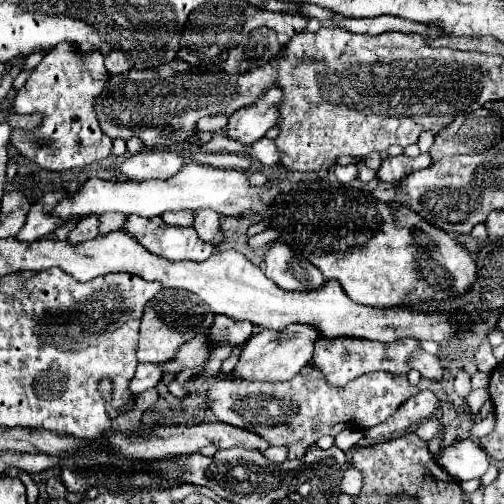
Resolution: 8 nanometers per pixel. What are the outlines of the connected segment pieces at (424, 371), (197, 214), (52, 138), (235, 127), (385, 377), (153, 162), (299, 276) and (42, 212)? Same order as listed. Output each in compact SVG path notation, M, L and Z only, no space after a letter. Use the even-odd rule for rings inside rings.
M416 351L414 355L410 355L408 365L410 365L412 369L420 371L422 377L428 377L428 379L432 379L433 382L439 382L443 379L444 368L440 361L438 361L434 355L426 353L426 351Z
M194 211L194 229L204 241L214 243L220 235L220 215L216 211Z
M58 43L58 47L54 47L54 51L50 51L50 55L46 55L38 63L38 67L32 71L30 79L16 93L16 99L14 99L16 113L38 111L38 113L44 113L44 121L34 133L28 133L28 135L24 131L12 131L12 135L10 135L12 147L18 149L24 157L36 161L42 169L52 169L52 171L66 171L72 167L86 167L94 161L104 161L112 153L112 139L104 131L100 131L94 103L96 103L98 95L102 93L102 89L106 87L108 79L110 77L104 67L104 55L100 51L90 51L90 55L78 55L78 51L74 51L74 47L70 47L70 43ZM36 137L44 137L46 141L50 141L50 147L38 147L34 143Z
M272 85L254 105L242 107L228 119L228 137L240 143L256 143L280 119L278 105L282 101L280 87Z
M308 365L294 379L290 379L286 383L242 383L242 381L234 381L234 379L220 379L220 381L212 383L212 387L208 389L206 395L208 395L208 405L218 421L246 429L250 433L256 433L270 445L288 447L288 459L304 459L308 447L312 447L322 435L336 437L344 429L364 431L368 427L380 425L388 417L392 417L394 411L402 403L406 403L410 397L414 397L418 393L420 393L420 389L416 385L410 385L406 375L392 375L386 371L366 373L362 377L348 381L348 385L334 387L326 381L324 373L318 367Z
M142 151L128 157L120 165L120 173L130 179L170 179L184 165L184 157L176 151Z
M282 241L268 245L264 255L264 273L286 291L310 291L322 287L326 281L318 267L314 267L306 257L292 253L292 249Z
M64 191L44 193L42 199L32 205L26 225L20 229L20 233L16 237L20 241L36 241L36 239L50 235L56 227L60 227L62 221L56 215L50 215L50 211L54 211L54 203L58 203L58 199L62 199L62 195L68 195L68 193L64 193Z

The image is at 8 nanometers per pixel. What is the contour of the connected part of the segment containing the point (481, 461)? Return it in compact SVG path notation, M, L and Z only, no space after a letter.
M462 439L452 447L442 449L438 463L456 481L470 481L480 479L488 471L490 459L486 451L482 451L482 447L478 447L474 441Z

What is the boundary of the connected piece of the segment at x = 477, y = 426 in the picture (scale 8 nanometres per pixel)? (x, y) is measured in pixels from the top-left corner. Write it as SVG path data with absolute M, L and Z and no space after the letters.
M494 413L488 415L484 421L474 423L474 427L470 429L470 435L472 435L472 437L484 437L484 435L488 435L492 429L494 429Z

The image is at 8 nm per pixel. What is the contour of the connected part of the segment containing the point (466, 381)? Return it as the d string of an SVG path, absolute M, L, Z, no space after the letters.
M458 373L454 379L454 389L460 397L466 397L470 393L470 375L468 373Z

